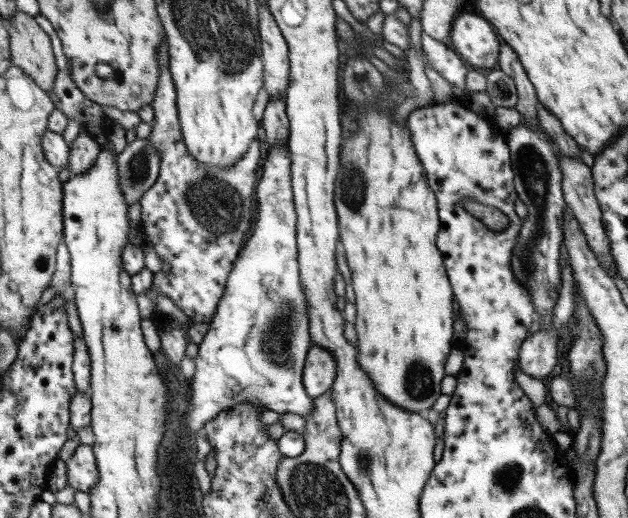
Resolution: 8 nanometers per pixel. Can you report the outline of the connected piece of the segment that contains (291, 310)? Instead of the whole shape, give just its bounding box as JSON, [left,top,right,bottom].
[185,142,315,434]

